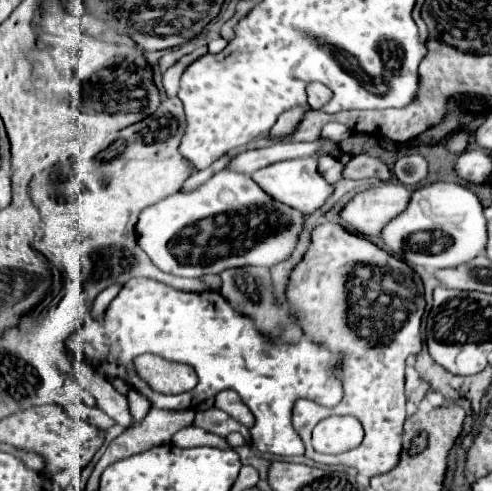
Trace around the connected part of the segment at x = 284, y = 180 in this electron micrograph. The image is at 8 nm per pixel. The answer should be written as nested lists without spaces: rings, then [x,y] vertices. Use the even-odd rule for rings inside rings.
[[[293,158],[293,160],[281,160],[271,166],[265,166],[253,174],[253,180],[273,198],[281,204],[287,204],[289,208],[295,208],[303,214],[309,214],[317,210],[327,196],[331,194],[331,184],[323,180],[323,176],[317,172],[317,158]],[[287,168],[287,172],[283,172]]]

